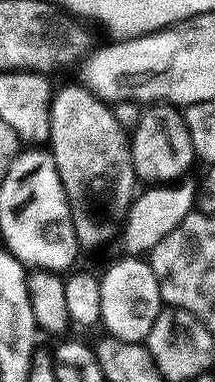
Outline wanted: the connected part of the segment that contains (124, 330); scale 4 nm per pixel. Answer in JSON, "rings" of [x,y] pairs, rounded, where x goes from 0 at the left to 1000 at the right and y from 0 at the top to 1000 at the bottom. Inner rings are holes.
{"rings":[[[581,675],[540,681],[493,712],[470,712],[456,733],[470,853],[493,856],[498,880],[600,898],[674,898],[688,872],[707,872],[707,851],[726,851],[726,830],[763,809],[744,746],[674,675]]]}

